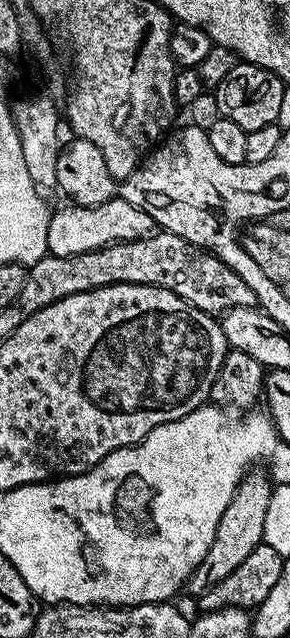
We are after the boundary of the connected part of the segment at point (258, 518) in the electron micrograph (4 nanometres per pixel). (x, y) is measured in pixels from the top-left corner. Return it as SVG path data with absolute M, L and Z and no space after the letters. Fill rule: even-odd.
M258 467L251 468L242 477L242 482L236 487L228 507L224 507L224 515L220 515L220 523L216 527L216 535L212 539L212 547L208 547L208 555L200 559L196 571L192 571L188 582L188 590L192 595L191 598L201 597L204 591L216 587L220 579L228 579L252 551L262 544L264 535L264 518L268 511L268 499L272 495L274 485L271 478L265 473L262 474Z

